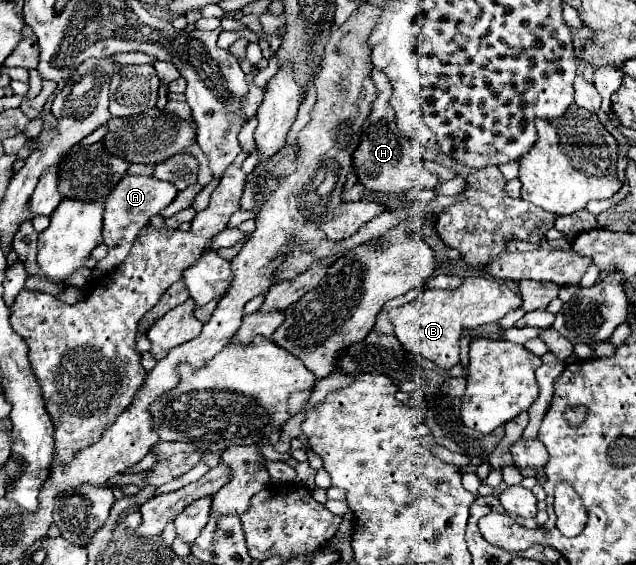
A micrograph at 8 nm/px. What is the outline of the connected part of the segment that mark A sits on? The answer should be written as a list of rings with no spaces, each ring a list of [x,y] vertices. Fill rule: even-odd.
[[[128,175],[128,177],[124,177],[106,199],[102,237],[104,237],[104,243],[108,245],[110,261],[104,261],[104,259],[98,261],[96,269],[100,269],[102,273],[110,273],[112,269],[116,269],[124,261],[124,257],[128,255],[138,233],[150,223],[150,217],[158,215],[164,207],[168,207],[174,201],[176,193],[178,191],[172,183],[158,181],[154,177],[148,177],[148,175],[138,175],[138,177]]]

